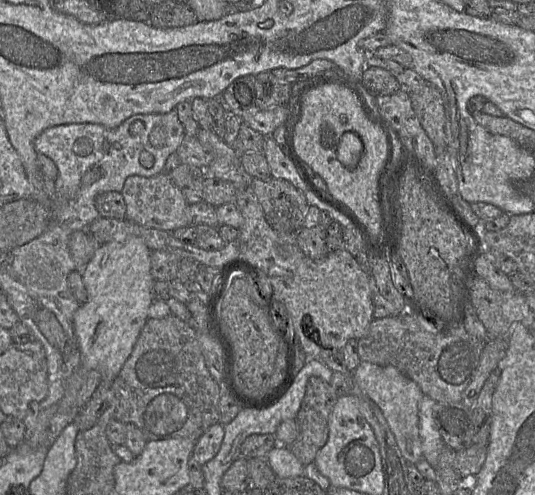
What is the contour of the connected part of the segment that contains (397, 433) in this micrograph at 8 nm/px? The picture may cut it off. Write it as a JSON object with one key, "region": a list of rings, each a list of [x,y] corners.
{"region":[[[361,361],[351,375],[355,386],[382,411],[405,460],[408,464],[416,464],[423,458],[418,412],[419,403],[424,394],[420,387],[399,369],[391,365],[381,366]]]}

